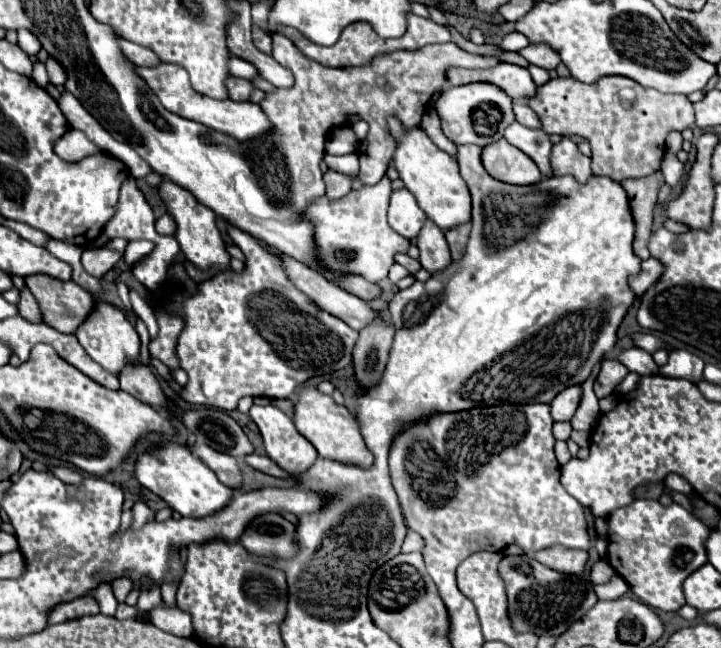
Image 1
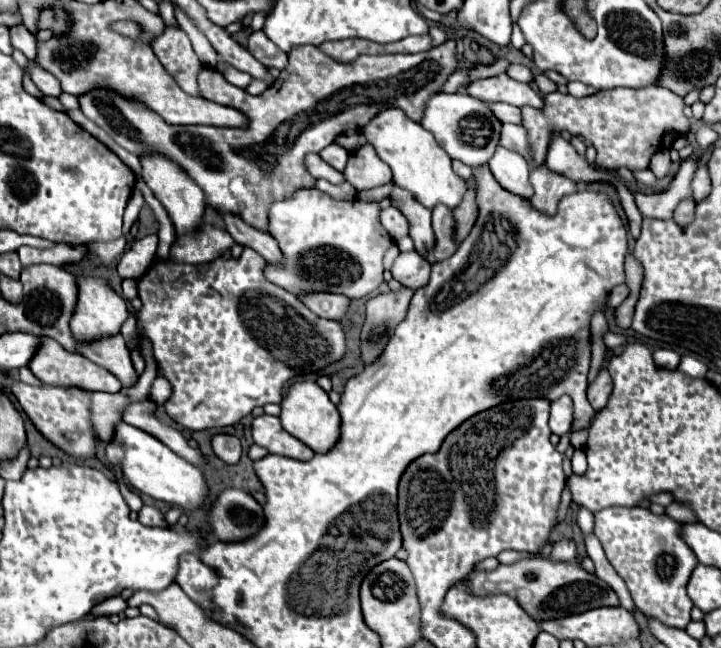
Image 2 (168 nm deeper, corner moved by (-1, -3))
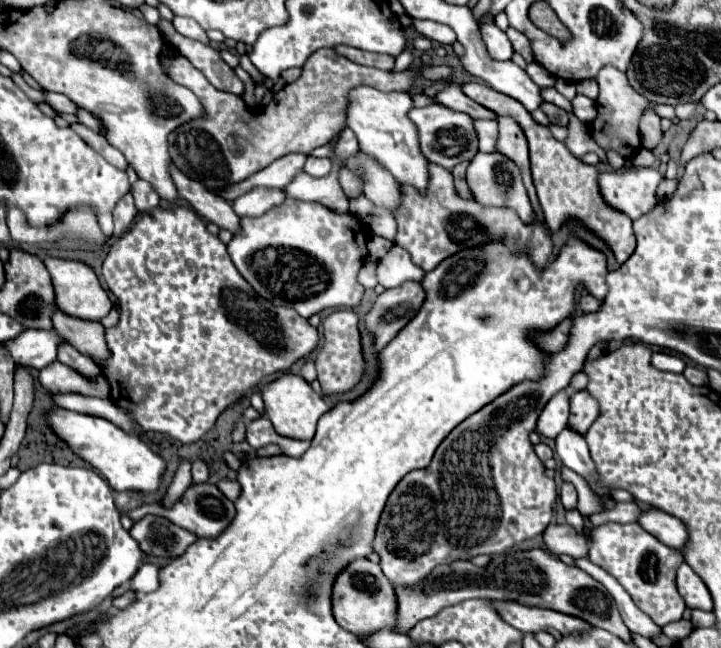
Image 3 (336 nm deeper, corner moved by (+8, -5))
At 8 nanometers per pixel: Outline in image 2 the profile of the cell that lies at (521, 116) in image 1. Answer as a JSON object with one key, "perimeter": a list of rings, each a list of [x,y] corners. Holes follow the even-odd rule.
{"perimeter":[[[487,103],[491,113],[501,121],[501,123],[521,123],[521,109],[515,105],[507,103]]]}

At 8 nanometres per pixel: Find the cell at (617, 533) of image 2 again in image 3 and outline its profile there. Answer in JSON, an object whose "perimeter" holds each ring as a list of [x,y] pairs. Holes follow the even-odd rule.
{"perimeter":[[[606,521],[602,525],[594,525],[588,533],[588,559],[614,575],[630,593],[634,603],[650,615],[656,625],[664,627],[682,619],[686,603],[676,589],[676,569],[684,563],[684,555],[660,543],[654,535],[644,531],[640,523]]]}

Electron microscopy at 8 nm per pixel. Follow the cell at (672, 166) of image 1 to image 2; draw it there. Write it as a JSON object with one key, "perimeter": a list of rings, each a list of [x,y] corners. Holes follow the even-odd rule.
{"perimeter":[[[659,149],[649,163],[649,169],[655,173],[655,177],[665,177],[669,171],[671,159],[669,159],[669,149]]]}

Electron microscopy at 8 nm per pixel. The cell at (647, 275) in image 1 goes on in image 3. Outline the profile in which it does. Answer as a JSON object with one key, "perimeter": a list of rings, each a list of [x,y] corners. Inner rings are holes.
{"perimeter":[[[586,295],[586,297],[580,299],[580,309],[582,309],[584,313],[594,313],[594,311],[598,311],[600,307],[602,307],[602,301],[598,301],[594,295]]]}

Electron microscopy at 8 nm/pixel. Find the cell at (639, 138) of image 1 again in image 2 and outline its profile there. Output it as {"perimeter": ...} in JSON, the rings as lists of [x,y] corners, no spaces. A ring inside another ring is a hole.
{"perimeter":[[[647,85],[639,89],[619,87],[603,93],[595,93],[583,99],[549,93],[545,95],[545,109],[521,107],[523,127],[527,131],[527,147],[533,157],[531,169],[539,167],[545,161],[547,145],[551,137],[551,129],[569,131],[571,135],[583,137],[593,143],[597,149],[595,165],[607,171],[615,171],[619,167],[627,167],[631,171],[647,169],[651,155],[661,147],[661,137],[667,127],[675,127],[675,131],[687,131],[691,121],[683,115],[683,99],[659,85]]]}

